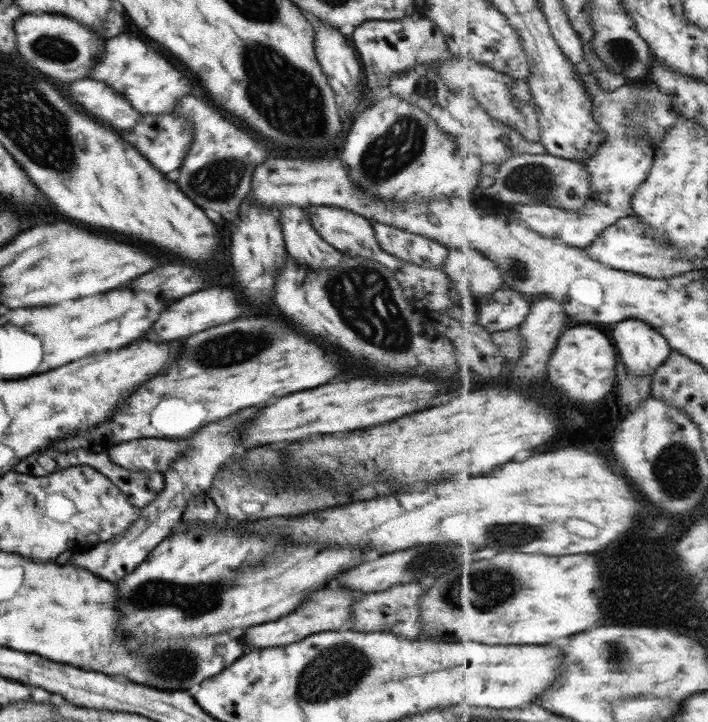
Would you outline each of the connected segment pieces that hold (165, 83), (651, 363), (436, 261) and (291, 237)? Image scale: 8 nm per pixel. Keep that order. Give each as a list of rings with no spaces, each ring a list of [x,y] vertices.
[[[121,34],[107,40],[105,50],[101,51],[101,56],[92,66],[93,70],[87,78],[107,84],[141,115],[171,112],[174,104],[182,96],[193,92],[195,86],[195,82],[189,78],[185,70],[181,70],[181,66],[169,64],[165,56],[155,50],[153,44],[149,52],[147,42],[129,34]]]
[[[638,318],[625,319],[623,322],[619,321],[619,324],[615,324],[613,337],[628,373],[633,376],[655,375],[656,370],[663,366],[663,363],[667,362],[675,352],[663,334],[657,332],[657,329],[653,328],[651,324]]]
[[[375,221],[371,223],[375,240],[383,252],[411,264],[433,264],[429,268],[441,268],[444,264],[448,249],[436,240],[415,236],[405,228],[398,229]]]
[[[281,208],[280,229],[286,254],[299,266],[321,271],[341,262],[342,254],[313,230],[307,214],[301,208]]]

